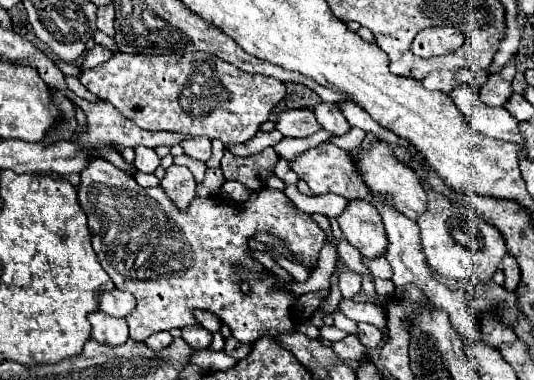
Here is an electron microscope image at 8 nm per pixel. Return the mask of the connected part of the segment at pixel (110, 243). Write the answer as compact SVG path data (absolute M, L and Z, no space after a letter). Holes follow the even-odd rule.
M102 157L88 161L86 169L82 169L80 173L80 183L76 191L80 207L88 217L92 247L98 255L100 265L114 281L116 289L128 291L136 297L138 305L134 313L126 317L130 327L130 337L134 341L146 341L146 337L150 337L156 331L198 325L190 313L192 309L208 309L216 313L222 319L222 323L226 323L232 329L232 335L244 343L252 343L266 333L272 337L294 329L294 311L292 311L294 295L274 289L274 285L280 283L276 275L270 277L268 281L262 281L260 273L264 267L246 255L248 237L254 237L258 229L282 237L288 243L290 251L300 261L304 261L308 269L312 263L318 261L318 253L326 241L326 233L314 221L310 221L306 213L298 211L282 191L260 189L258 193L252 193L246 203L242 203L242 211L220 201L220 197L194 197L194 201L186 211L178 211L174 209L174 203L162 193L160 187L152 189L140 187L128 173L122 173ZM236 265L242 265L244 273L238 273L234 269ZM242 277L250 283L248 295L240 291Z

